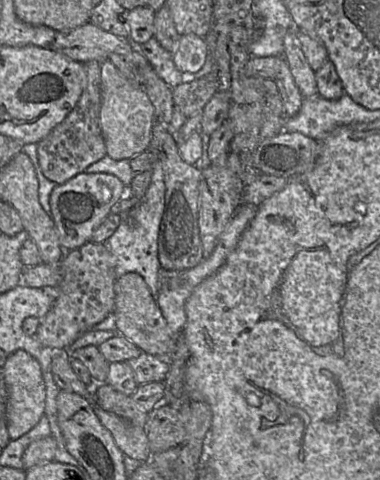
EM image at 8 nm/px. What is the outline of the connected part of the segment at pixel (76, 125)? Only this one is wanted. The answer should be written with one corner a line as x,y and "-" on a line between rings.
91,60
83,64
86,73
86,85
78,102
65,119
37,143
37,155
42,173
48,180
57,185
85,172
89,165
107,155
99,121
101,62

